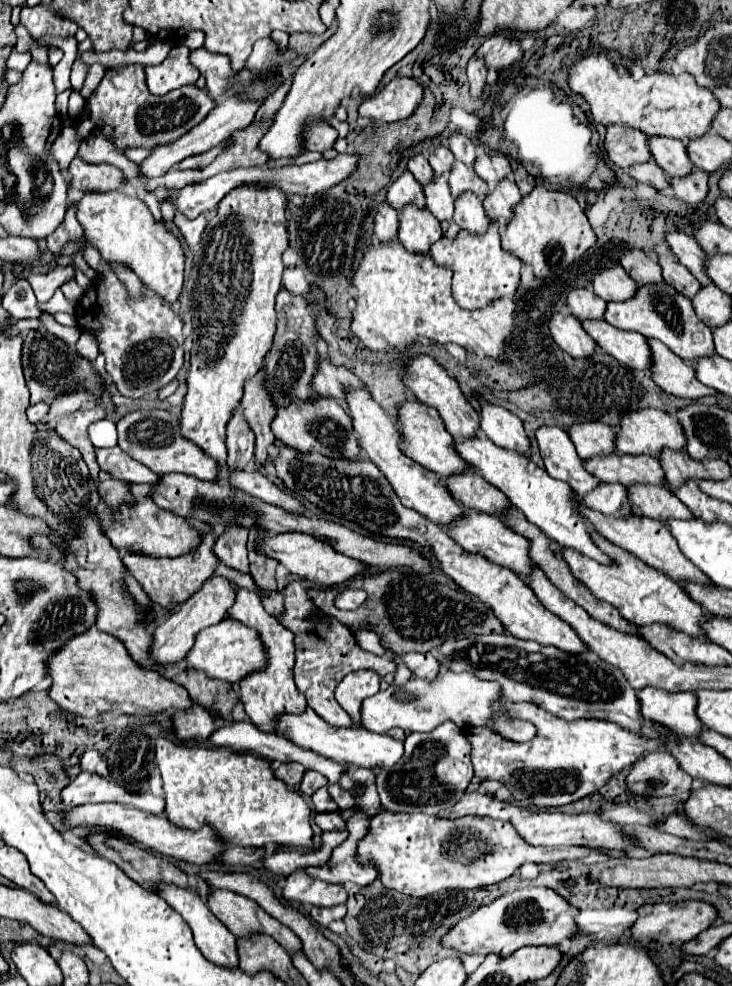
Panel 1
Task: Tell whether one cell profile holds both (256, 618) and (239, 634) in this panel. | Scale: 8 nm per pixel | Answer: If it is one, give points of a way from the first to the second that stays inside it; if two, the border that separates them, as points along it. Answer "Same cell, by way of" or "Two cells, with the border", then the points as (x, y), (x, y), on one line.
Two cells, with the border (226, 617), (238, 620), (238, 622), (250, 628), (255, 628), (261, 634), (269, 661)

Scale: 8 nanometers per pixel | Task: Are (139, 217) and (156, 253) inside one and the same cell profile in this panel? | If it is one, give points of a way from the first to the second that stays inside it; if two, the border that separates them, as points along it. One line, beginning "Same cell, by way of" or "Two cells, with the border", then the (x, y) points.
Same cell, by way of (141, 233)

